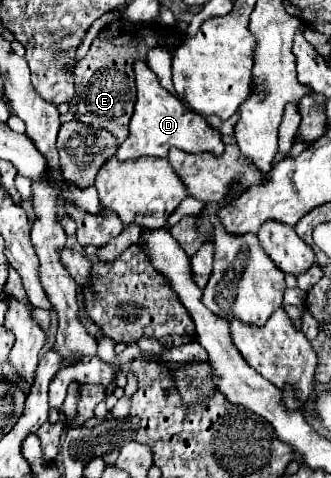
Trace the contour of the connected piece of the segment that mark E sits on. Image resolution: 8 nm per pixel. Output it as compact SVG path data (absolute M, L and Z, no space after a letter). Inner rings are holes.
M116 19L100 29L96 39L90 45L90 51L84 59L78 61L74 69L76 77L76 95L70 101L70 111L74 117L86 125L92 127L104 127L114 133L118 143L126 141L128 137L128 123L134 111L136 101L136 79L134 79L134 63L146 62L146 56L150 49L162 47L174 55L174 47L182 43L182 33L172 25L162 23L130 23ZM162 35L162 39L160 39Z

